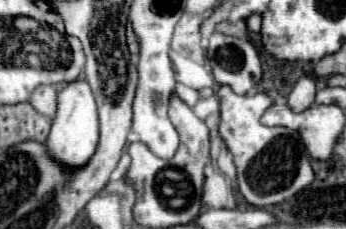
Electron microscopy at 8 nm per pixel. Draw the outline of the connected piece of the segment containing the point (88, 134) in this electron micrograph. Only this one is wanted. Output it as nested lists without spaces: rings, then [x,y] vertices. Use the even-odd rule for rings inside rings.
[[[75,80],[65,84],[57,94],[57,114],[53,118],[49,136],[45,140],[45,148],[49,156],[59,162],[65,170],[83,168],[97,150],[99,142],[99,118],[95,96],[85,80]]]

